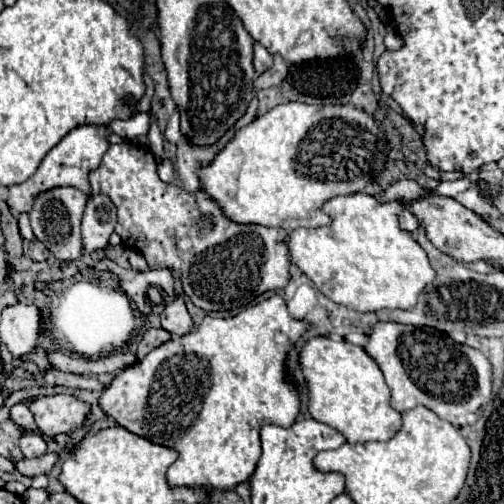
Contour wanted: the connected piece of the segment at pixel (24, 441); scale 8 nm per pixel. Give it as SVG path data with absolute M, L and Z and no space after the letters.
M22 434L20 436L20 448L22 448L22 454L26 458L30 458L32 454L42 456L42 438L36 434Z

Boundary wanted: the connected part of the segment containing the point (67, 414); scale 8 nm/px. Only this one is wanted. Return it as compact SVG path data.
M66 394L34 400L28 404L28 408L34 414L36 426L46 436L66 434L66 432L80 428L90 410L88 404L76 400L74 396L66 396Z

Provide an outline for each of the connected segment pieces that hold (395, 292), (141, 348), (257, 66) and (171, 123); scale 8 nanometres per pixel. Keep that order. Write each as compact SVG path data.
M356 192L348 196L336 196L324 202L322 210L330 216L330 224L322 228L296 228L288 234L286 246L292 264L296 264L314 286L336 304L350 306L358 312L378 312L384 308L412 310L420 292L434 280L434 270L426 258L426 252L418 246L408 232L398 228L398 202L378 202L366 192Z
M148 328L146 332L144 332L144 336L142 336L142 340L140 340L140 344L138 344L138 352L136 352L136 356L138 356L138 360L142 360L148 352L152 352L154 348L158 348L160 344L164 344L164 342L168 342L170 340L170 332L166 332L164 328Z
M254 42L254 70L260 74L270 66L272 66L272 54L260 42Z
M174 112L172 118L168 120L168 126L166 126L166 130L164 130L164 136L166 136L166 140L172 142L172 144L176 144L176 142L182 138L182 132L180 132L180 114L178 114L178 112Z

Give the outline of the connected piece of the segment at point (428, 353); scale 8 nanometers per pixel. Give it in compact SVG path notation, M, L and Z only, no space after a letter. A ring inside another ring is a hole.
M378 322L368 334L364 350L380 366L392 392L390 406L398 412L418 404L426 406L438 418L454 426L474 424L492 394L490 364L482 352L454 344L444 332L426 326L404 326L394 322Z

